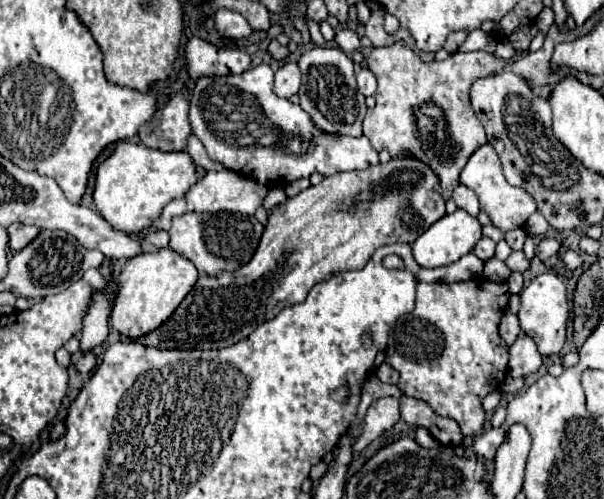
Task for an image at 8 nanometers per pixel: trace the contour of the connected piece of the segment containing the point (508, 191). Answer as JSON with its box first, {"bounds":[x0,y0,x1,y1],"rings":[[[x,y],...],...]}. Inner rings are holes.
{"bounds":[461,143,537,231],"rings":[[[487,143],[483,147],[479,147],[469,163],[465,165],[463,173],[461,173],[461,183],[467,185],[469,189],[473,189],[479,197],[479,205],[481,205],[481,211],[489,215],[491,223],[501,229],[501,231],[511,231],[515,227],[523,227],[527,217],[531,213],[537,211],[537,205],[533,201],[533,197],[521,189],[521,187],[513,187],[507,183],[507,179],[503,177],[503,169],[501,169],[501,163],[499,163],[499,157],[495,153],[495,149]]]}

